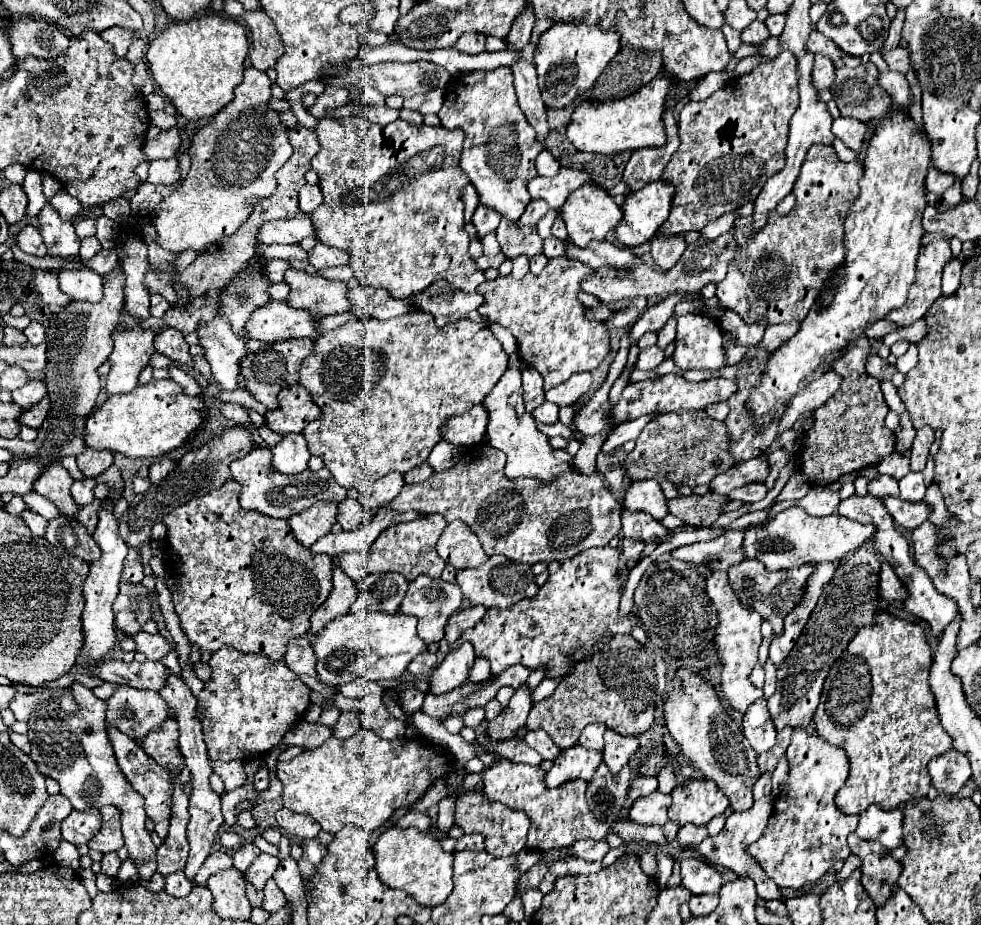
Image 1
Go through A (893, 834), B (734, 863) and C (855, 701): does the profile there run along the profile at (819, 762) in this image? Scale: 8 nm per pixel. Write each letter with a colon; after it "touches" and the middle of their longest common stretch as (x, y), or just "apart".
A: touches (857, 823)
B: touches (757, 840)
C: touches (846, 778)

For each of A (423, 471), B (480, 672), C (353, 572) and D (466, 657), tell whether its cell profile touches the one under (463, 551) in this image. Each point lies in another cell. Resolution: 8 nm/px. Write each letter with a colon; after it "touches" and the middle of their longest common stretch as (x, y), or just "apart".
A: apart
B: apart
C: touches (436, 544)
D: apart

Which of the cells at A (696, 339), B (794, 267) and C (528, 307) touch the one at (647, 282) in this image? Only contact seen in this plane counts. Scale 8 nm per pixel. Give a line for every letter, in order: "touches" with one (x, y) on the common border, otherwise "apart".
A: apart
B: touches (732, 258)
C: touches (584, 278)

